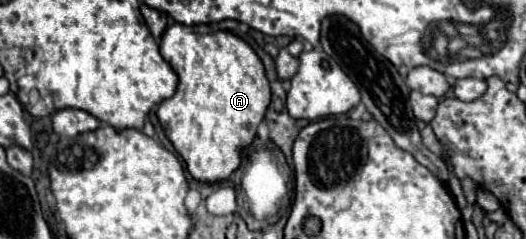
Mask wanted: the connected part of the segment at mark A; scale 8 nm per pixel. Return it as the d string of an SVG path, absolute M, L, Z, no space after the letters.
M171 25L161 39L161 55L173 67L179 77L177 91L171 99L165 99L157 107L159 123L173 143L175 151L183 157L187 171L199 183L223 183L231 177L233 171L241 165L241 153L255 139L257 127L265 117L265 111L271 101L269 81L265 69L255 51L237 35L229 31L217 31L199 35L187 25Z

